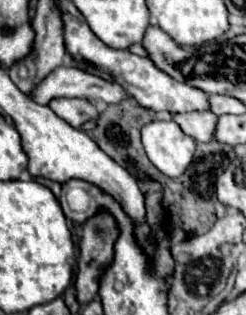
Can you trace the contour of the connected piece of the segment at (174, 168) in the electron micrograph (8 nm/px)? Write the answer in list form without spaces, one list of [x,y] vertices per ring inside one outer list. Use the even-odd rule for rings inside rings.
[[[152,121],[142,127],[142,145],[150,161],[168,177],[180,177],[192,163],[196,143],[174,121]]]

